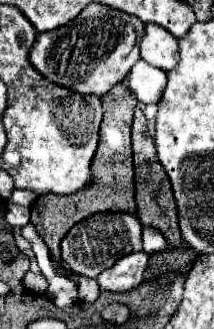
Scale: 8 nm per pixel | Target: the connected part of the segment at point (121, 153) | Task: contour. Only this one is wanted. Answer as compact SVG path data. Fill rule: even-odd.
M119 82L101 96L103 102L103 124L101 124L101 140L97 154L93 158L91 170L97 180L95 186L83 188L75 194L55 196L45 194L39 196L37 202L31 206L31 220L37 226L37 232L49 246L51 258L61 260L59 256L59 242L69 232L71 226L81 222L87 216L93 216L97 212L129 212L135 214L135 182L133 182L133 160L131 160L131 122L133 122L133 110L137 108L137 98L133 92L129 92L125 82Z

